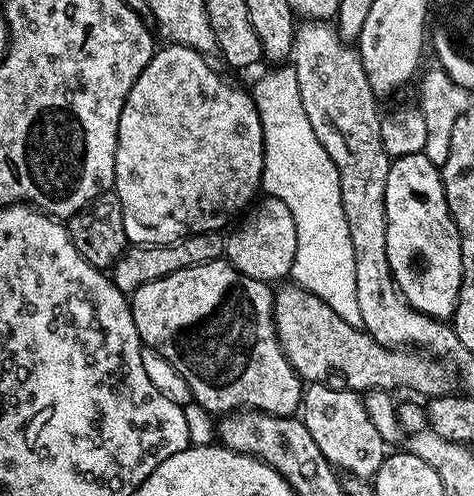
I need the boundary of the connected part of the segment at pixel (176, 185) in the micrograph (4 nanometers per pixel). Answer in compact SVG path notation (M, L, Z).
M165 44L165 49L157 48L153 52L150 63L138 75L134 87L130 87L130 95L126 95L126 103L122 107L122 115L118 119L118 135L116 136L116 158L114 159L114 192L122 203L122 227L126 227L129 242L134 245L169 245L189 237L195 233L215 233L223 230L223 225L235 213L243 214L253 204L252 196L262 189L264 180L264 132L252 94L247 88L235 89L227 85L212 70L212 65L205 54L194 51L185 45Z

